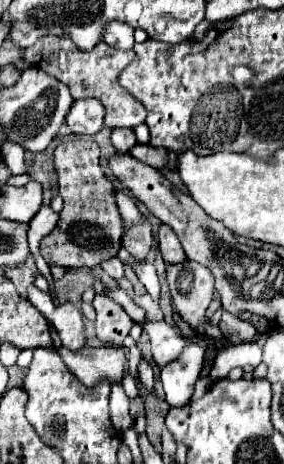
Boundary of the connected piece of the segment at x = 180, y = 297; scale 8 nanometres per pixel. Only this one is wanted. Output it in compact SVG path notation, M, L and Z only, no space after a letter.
M195 261L167 265L171 307L191 329L199 329L207 319L205 311L213 297L213 281L215 277L211 271Z

